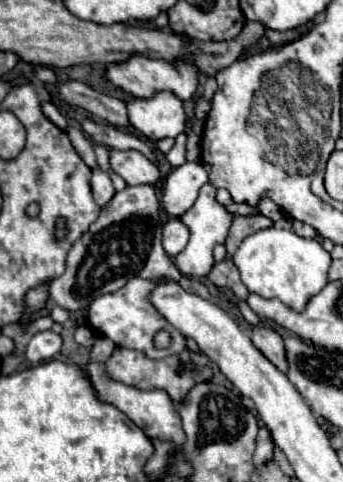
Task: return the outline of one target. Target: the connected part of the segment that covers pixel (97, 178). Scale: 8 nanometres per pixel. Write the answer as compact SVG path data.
M93 169L93 175L91 175L91 191L93 191L93 197L97 201L97 205L105 205L111 201L111 197L115 195L115 189L113 189L113 183L109 179L109 175L101 169Z

